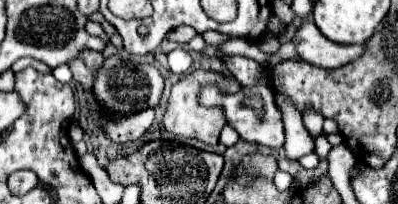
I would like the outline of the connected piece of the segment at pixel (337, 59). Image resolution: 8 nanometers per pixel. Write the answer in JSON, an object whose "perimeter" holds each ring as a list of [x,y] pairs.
{"perimeter":[[[306,21],[294,35],[298,41],[298,55],[322,69],[338,69],[354,59],[358,59],[366,51],[366,43],[358,45],[338,45],[326,39],[312,21]]]}

